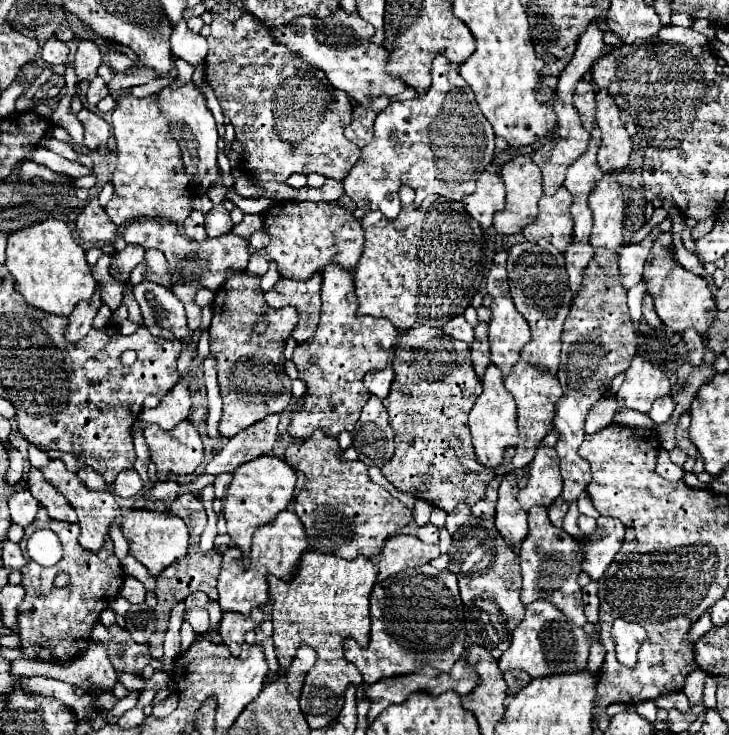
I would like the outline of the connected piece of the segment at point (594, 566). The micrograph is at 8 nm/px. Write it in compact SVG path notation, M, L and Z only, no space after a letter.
M598 517L598 531L586 535L586 543L582 545L584 563L582 571L586 571L592 579L600 579L606 567L614 561L620 545L624 541L624 525L614 517Z

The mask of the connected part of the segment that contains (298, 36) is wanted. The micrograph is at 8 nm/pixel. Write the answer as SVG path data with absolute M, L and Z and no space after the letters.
M340 9L326 19L298 17L290 25L272 29L272 33L278 43L284 43L292 53L300 55L312 67L322 69L330 83L336 85L336 89L346 91L360 105L370 105L370 101L380 95L396 97L406 89L404 81L386 73L390 49L368 41L372 39L374 27L368 25L368 21L364 21L362 17L358 17L358 13L348 15Z

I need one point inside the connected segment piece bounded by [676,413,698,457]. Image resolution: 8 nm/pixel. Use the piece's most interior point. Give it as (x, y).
(682, 442)

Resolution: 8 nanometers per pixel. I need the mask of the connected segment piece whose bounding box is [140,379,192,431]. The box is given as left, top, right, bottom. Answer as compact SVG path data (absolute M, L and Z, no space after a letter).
M180 379L178 385L174 385L174 389L162 397L158 407L142 409L140 419L170 431L178 423L188 419L190 405L192 405L190 403L190 379Z

